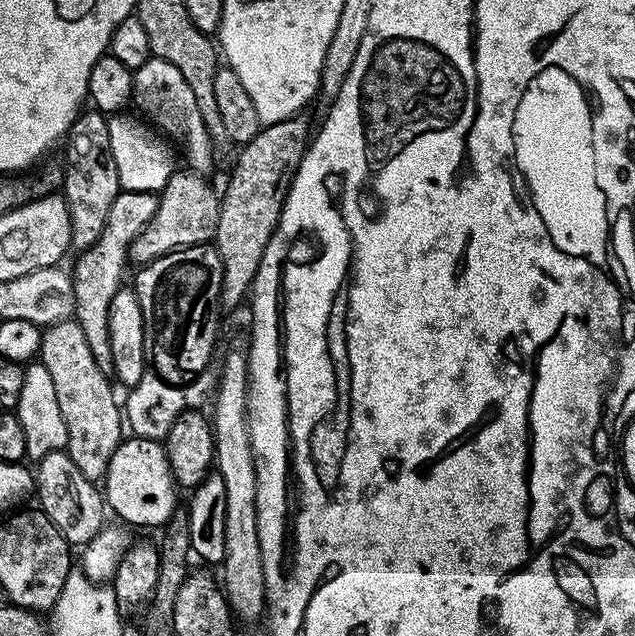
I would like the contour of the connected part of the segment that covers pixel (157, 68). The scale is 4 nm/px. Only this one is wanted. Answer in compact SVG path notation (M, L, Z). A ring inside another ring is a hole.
M151 56L146 63L142 63L142 67L134 70L131 104L137 105L141 109L139 112L161 134L180 144L180 149L188 160L187 168L191 172L211 174L214 142L208 134L206 123L202 123L202 111L198 111L198 102L194 100L194 91L190 91L190 83L186 83L186 79L178 72L178 67L174 67L174 63L166 63L166 59Z

